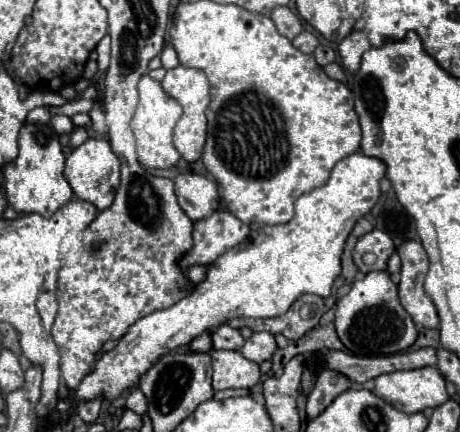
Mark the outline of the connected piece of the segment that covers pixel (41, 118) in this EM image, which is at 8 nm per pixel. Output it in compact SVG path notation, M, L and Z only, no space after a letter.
M41 106L41 108L35 108L29 112L27 116L27 122L37 122L37 124L47 124L49 118L51 118L51 108L49 106Z

